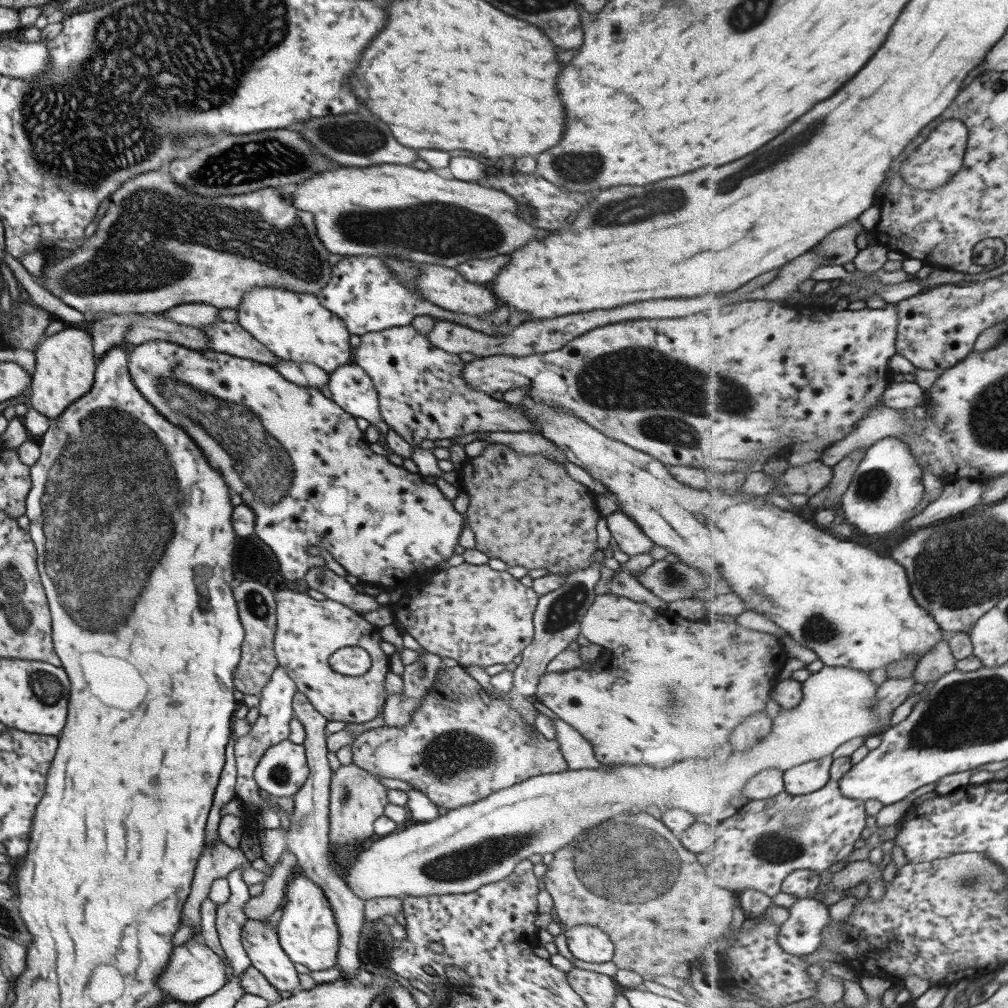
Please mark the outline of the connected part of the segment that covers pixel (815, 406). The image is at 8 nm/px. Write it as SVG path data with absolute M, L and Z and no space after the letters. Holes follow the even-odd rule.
M742 300L726 304L720 310L702 311L698 314L683 316L682 318L638 319L607 324L581 334L571 340L560 350L553 350L544 354L530 356L490 355L479 357L467 362L463 368L466 385L485 392L514 390L515 388L530 387L527 398L540 404L572 413L585 423L591 424L596 430L611 439L619 440L640 452L645 452L656 458L666 466L687 466L699 469L709 467L730 468L736 463L750 463L756 461L758 453L768 453L767 450L789 449L802 442L810 442L824 438L831 440L831 446L844 440L859 422L862 422L873 410L885 406L885 396L892 383L895 372L891 368L891 360L899 353L899 324L900 313L897 303L887 303L883 309L866 307L859 311L846 309L839 312L816 312L816 305L811 308L793 308L793 304L774 300ZM680 418L700 418L700 432L697 438L688 435L686 422L680 424ZM670 428L684 428L685 442L674 442L670 438Z

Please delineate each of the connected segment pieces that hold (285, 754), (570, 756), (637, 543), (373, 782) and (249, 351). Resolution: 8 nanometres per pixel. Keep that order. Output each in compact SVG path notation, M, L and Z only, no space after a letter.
M287 739L264 751L253 777L260 790L287 800L296 794L308 775L305 746Z
M550 718L556 730L555 740L559 742L568 769L601 769L603 765L595 757L592 745L576 728L558 718Z
M621 511L606 516L611 538L618 546L618 552L623 559L636 554L648 553L655 545L641 528Z
M356 764L340 765L332 775L329 798L329 837L332 844L354 844L375 834L374 821L384 814L389 803L387 789L378 776L370 774Z
M219 320L207 324L205 328L200 328L206 333L207 339L211 344L212 350L223 352L230 356L237 356L248 360L274 366L277 362L281 362L281 358L277 357L264 344L258 342L244 327L240 324Z

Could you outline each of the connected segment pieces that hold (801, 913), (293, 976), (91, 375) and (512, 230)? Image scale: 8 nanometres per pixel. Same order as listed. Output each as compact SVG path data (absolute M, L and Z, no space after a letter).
M819 897L798 899L790 908L791 917L783 924L779 936L782 945L792 954L812 954L824 942L824 929L832 916L830 906Z
M248 919L241 930L241 943L251 965L279 991L299 989L299 973L279 943L277 930L268 923Z
M66 325L54 335L45 335L39 345L31 377L30 404L40 414L54 420L94 385L96 360L93 338L90 332L82 328Z
M376 164L370 167L337 168L318 173L296 184L298 189L288 195L300 210L314 215L317 236L332 254L344 257L368 254L376 257L404 257L427 264L458 266L475 258L492 258L512 254L534 238L536 226L518 216L518 205L505 192L482 186L477 182L447 180L434 172L417 170L410 165Z

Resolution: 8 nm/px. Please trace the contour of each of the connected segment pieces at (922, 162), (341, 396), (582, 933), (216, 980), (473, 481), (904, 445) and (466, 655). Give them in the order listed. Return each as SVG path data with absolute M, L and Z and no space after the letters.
M948 120L932 132L928 139L919 146L902 164L901 175L908 185L916 189L936 190L946 187L961 171L967 160L967 151L971 130L962 120Z
M352 364L342 365L334 372L330 372L326 387L327 394L340 408L344 409L344 412L368 420L370 424L376 426L380 435L385 434L387 436L389 425L383 421L383 416L379 409L378 391L372 384L370 376L366 374L366 371L361 366Z
M590 924L564 929L567 945L574 958L584 962L610 962L615 946L607 932Z
M192 938L184 945L173 948L171 959L167 962L167 967L159 977L158 983L163 993L170 996L171 1000L195 1005L196 1002L212 996L225 985L227 982L225 970L226 965L221 961L220 956L216 955L204 941Z
M492 443L482 451L480 456L468 457L468 459L463 462L462 466L460 466L459 475L460 480L462 480L462 486L464 486L465 490L469 493L470 502L465 514L469 518L470 528L475 534L475 548L481 553L486 554L488 558L499 558L506 562L509 567L524 566L528 571L533 568L544 568L544 570L548 570L548 572L573 573L580 569L586 569L595 563L592 556L599 550L597 547L597 522L602 515L597 509L592 491L580 482L572 479L570 475L566 473L563 463L550 461L544 457L544 454L524 456L506 444Z
M886 437L871 446L865 459L856 467L852 484L843 495L842 507L847 520L855 524L862 532L876 537L896 536L917 515L916 510L924 502L924 496L926 496L924 470L911 445L904 440Z
M462 563L436 572L424 588L416 588L412 592L408 590L391 613L394 625L416 639L425 651L441 659L455 660L464 668L475 665L486 668L512 663L533 642L533 614L539 600L538 593L526 588L520 579L514 578L508 571L497 571L487 564Z

